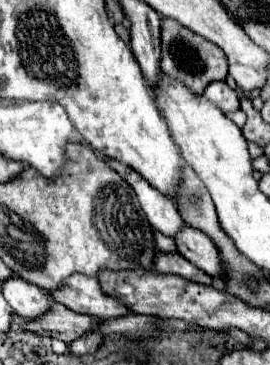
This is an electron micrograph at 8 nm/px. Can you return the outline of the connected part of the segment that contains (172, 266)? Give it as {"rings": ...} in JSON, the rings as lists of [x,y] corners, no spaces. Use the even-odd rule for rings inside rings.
{"rings":[[[158,254],[158,262],[154,262],[156,270],[160,274],[176,274],[182,276],[186,280],[198,282],[198,284],[206,284],[212,286],[212,278],[208,274],[204,274],[202,270],[198,270],[192,262],[188,262],[184,256],[176,256],[176,254]]]}

